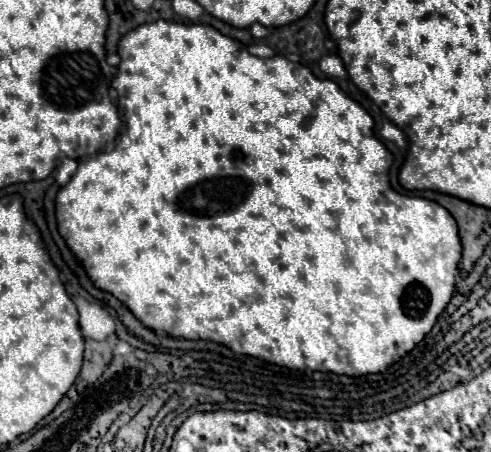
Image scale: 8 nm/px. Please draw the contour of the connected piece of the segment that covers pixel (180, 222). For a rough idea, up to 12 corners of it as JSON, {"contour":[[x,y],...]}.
{"contour":[[120,40],[56,196],[150,330],[384,372],[462,256],[330,78]]}

